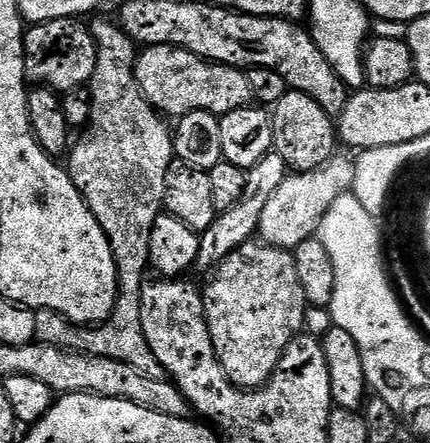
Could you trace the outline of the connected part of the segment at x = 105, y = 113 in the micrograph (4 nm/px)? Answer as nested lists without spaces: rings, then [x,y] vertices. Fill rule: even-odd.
[[[108,21],[91,22],[92,35],[96,38],[96,70],[90,82],[92,95],[92,119],[83,130],[80,142],[71,146],[66,157],[66,168],[74,187],[82,195],[82,199],[90,207],[94,219],[102,227],[108,237],[112,254],[116,260],[116,279],[118,282],[118,309],[113,312],[107,323],[95,327],[70,327],[70,323],[62,316],[45,316],[44,333],[47,344],[57,345],[59,349],[71,349],[73,353],[84,353],[88,357],[109,357],[122,363],[130,363],[130,367],[138,367],[150,379],[165,379],[162,363],[154,359],[154,351],[146,343],[146,335],[142,331],[142,315],[138,309],[140,288],[144,286],[150,262],[150,231],[154,227],[154,219],[158,219],[164,204],[166,191],[166,171],[174,160],[174,133],[169,122],[142,95],[136,82],[136,58],[138,46],[131,37],[124,34],[119,24]]]

